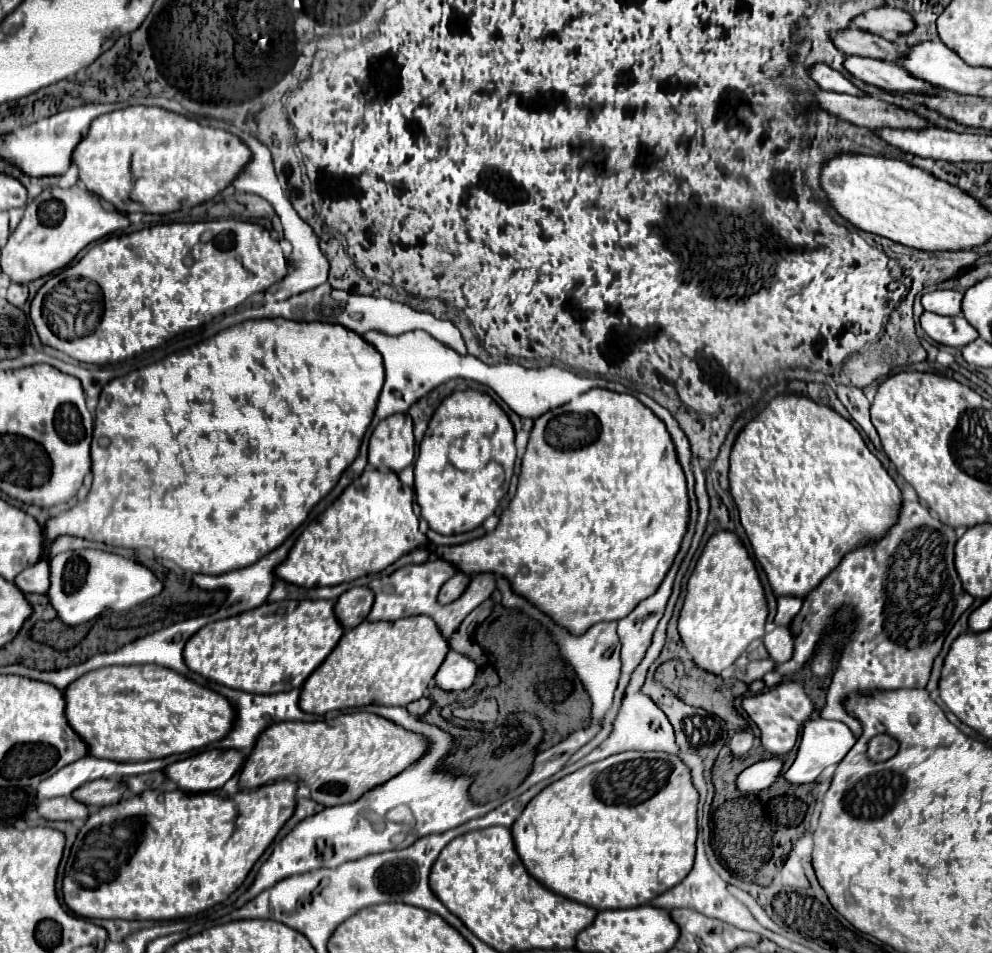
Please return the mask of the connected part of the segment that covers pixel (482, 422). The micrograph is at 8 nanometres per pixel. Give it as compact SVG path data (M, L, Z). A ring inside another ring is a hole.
M454 392L436 408L414 462L420 516L438 534L462 534L494 514L514 472L514 428L506 412L484 392Z

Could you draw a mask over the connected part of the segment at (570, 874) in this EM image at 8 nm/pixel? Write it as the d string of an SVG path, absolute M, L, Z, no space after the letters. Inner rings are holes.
M620 752L620 754L614 754L600 762L594 762L590 766L584 766L584 768L556 780L554 784L546 786L540 794L536 794L526 804L522 814L512 824L510 832L512 832L514 848L516 848L522 864L526 866L528 874L534 876L542 886L550 888L552 892L556 892L568 900L576 900L580 904L592 906L594 910L634 908L634 906L648 904L654 896L660 896L662 892L666 892L674 884L680 884L680 880L688 876L688 872L694 864L694 852L696 852L696 846L694 846L696 844L696 806L698 806L698 792L692 786L688 766L678 756L666 754L666 752Z

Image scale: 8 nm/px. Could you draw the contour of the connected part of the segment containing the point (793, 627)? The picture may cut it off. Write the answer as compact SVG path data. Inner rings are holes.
M902 502L898 522L878 540L848 552L836 570L826 576L826 580L816 586L802 604L802 610L794 616L790 624L790 632L794 638L794 654L788 662L776 664L774 672L790 678L796 676L802 666L812 658L816 652L818 642L826 636L832 624L832 614L838 606L850 604L856 608L856 629L849 642L839 651L838 668L832 676L832 682L826 692L826 704L820 710L822 718L844 722L856 738L860 738L860 722L846 714L844 698L854 690L894 690L894 688L926 688L932 660L940 654L942 642L960 614L974 602L974 598L962 588L958 572L954 568L954 544L956 532L952 526L942 524L926 506L920 502Z

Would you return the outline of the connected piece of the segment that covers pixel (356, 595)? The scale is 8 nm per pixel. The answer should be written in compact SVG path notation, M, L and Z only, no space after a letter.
M350 588L334 604L334 614L344 630L356 628L366 620L374 604L374 594L370 588Z

